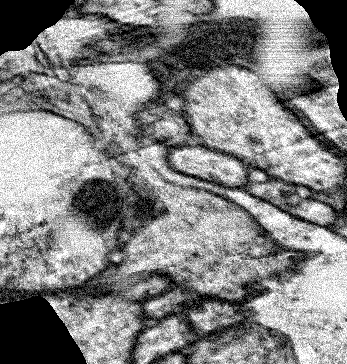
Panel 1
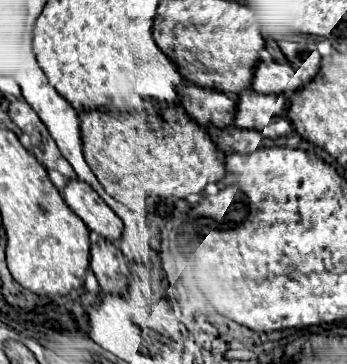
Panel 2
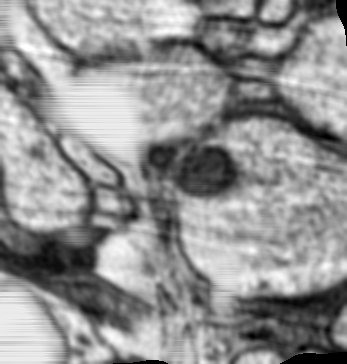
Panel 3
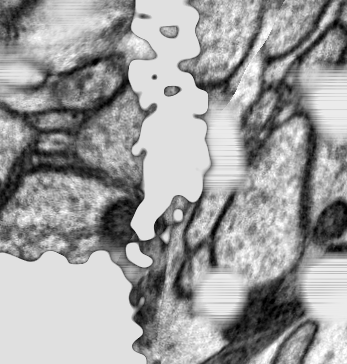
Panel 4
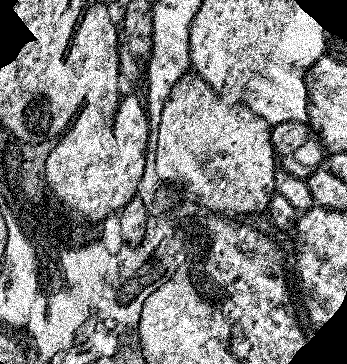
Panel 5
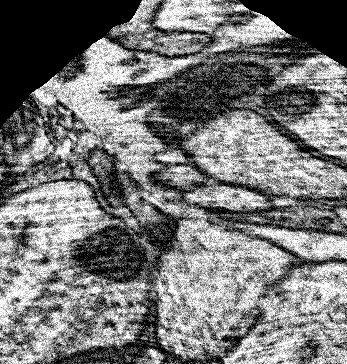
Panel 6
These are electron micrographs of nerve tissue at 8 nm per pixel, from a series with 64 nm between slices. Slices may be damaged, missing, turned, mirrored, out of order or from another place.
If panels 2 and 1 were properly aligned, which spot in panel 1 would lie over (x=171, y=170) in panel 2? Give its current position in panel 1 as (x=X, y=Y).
(x=162, y=250)

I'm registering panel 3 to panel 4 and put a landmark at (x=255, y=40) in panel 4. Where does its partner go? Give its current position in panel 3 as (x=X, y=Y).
(x=42, y=27)

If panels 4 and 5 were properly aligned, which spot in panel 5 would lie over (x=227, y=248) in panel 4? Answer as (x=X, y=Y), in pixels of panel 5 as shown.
(x=117, y=188)

